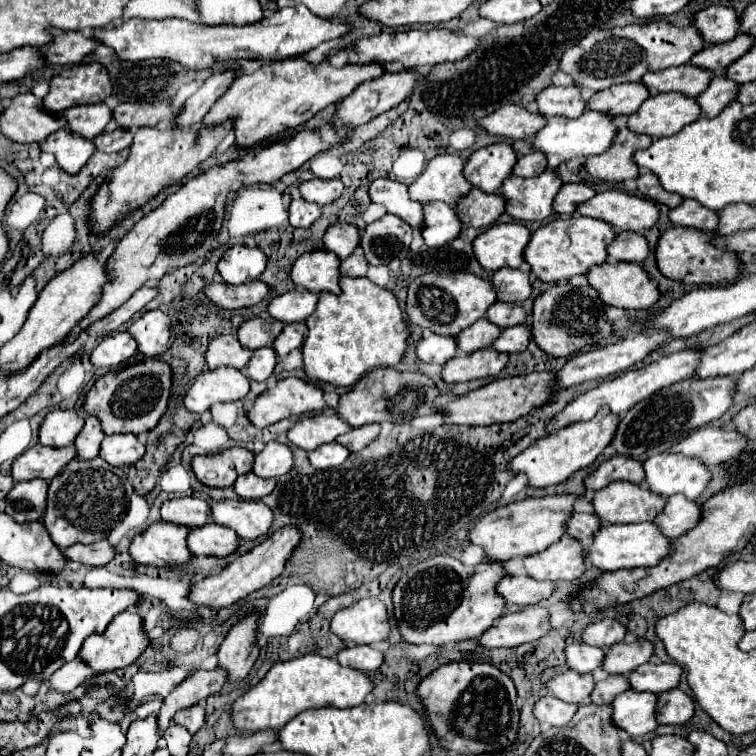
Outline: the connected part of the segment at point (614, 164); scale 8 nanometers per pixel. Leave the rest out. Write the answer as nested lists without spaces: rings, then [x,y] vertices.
[[[625,126],[619,128],[619,136],[615,136],[615,144],[611,144],[609,152],[599,156],[589,156],[585,160],[585,170],[589,176],[595,176],[605,182],[623,182],[627,178],[637,178],[639,170],[633,164],[631,156],[639,148],[647,148],[651,144],[651,136],[633,134]]]

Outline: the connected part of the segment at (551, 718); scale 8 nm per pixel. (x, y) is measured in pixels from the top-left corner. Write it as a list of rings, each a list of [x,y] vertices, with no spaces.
[[[543,696],[535,702],[535,718],[541,724],[549,726],[565,726],[573,718],[577,704],[567,704],[553,696]]]

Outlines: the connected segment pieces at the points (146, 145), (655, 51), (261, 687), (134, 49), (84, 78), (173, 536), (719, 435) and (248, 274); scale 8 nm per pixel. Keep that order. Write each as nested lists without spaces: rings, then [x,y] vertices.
[[[175,124],[167,126],[165,130],[157,130],[153,126],[139,128],[129,148],[129,158],[107,174],[107,180],[99,186],[91,202],[93,230],[99,234],[107,232],[117,222],[117,216],[127,216],[129,212],[141,208],[161,188],[179,182],[213,154],[213,150],[225,138],[227,132],[231,132],[231,124],[219,124],[215,128],[199,126],[191,128],[191,132],[187,132],[187,128],[175,128]]]
[[[649,20],[643,24],[627,24],[613,30],[595,30],[579,44],[567,48],[561,56],[559,70],[569,74],[583,90],[605,90],[613,84],[639,82],[645,72],[657,72],[671,66],[681,66],[703,48],[699,32],[691,26],[675,28],[665,20]]]
[[[307,654],[301,658],[277,662],[265,674],[265,678],[239,696],[231,706],[231,720],[237,732],[259,732],[259,730],[279,730],[287,720],[295,718],[309,708],[353,708],[363,702],[363,698],[373,690],[371,680],[359,670],[339,666],[337,660]]]
[[[297,4],[291,8],[281,8],[273,16],[263,18],[261,22],[247,26],[205,26],[193,24],[181,18],[167,20],[125,20],[113,28],[101,28],[95,32],[95,40],[115,50],[121,60],[147,60],[147,58],[171,58],[185,68],[207,68],[211,64],[225,62],[231,58],[237,60],[283,60],[291,56],[305,54],[319,46],[321,42],[333,40],[351,32],[351,24],[333,22],[331,18],[315,16],[305,4]]]
[[[77,64],[71,68],[63,68],[51,80],[51,90],[45,96],[43,104],[47,112],[61,114],[77,104],[105,102],[111,94],[113,84],[103,64]]]
[[[153,522],[147,530],[137,534],[129,546],[129,554],[135,562],[153,564],[157,568],[183,566],[191,560],[191,552],[185,544],[189,528],[169,522]]]
[[[699,428],[685,440],[673,444],[669,452],[691,456],[707,466],[727,462],[747,446],[747,438],[725,428]]]
[[[233,244],[225,250],[217,264],[217,272],[227,284],[243,284],[255,280],[267,264],[267,256],[259,248]]]

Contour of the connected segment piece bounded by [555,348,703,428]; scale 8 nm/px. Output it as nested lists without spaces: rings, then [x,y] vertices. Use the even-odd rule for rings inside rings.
[[[687,348],[687,350],[681,350],[681,352],[673,352],[669,356],[659,358],[657,362],[651,362],[651,364],[647,364],[643,368],[637,368],[637,370],[629,370],[623,376],[617,376],[613,380],[607,380],[607,382],[595,386],[593,390],[577,396],[561,414],[557,414],[555,420],[557,420],[559,428],[563,428],[567,424],[573,424],[573,422],[579,422],[579,420],[591,420],[599,412],[601,406],[609,406],[609,410],[613,414],[625,414],[639,400],[651,396],[659,388],[665,388],[665,386],[675,384],[679,380],[691,378],[695,368],[699,366],[699,352],[703,352],[703,348]]]

